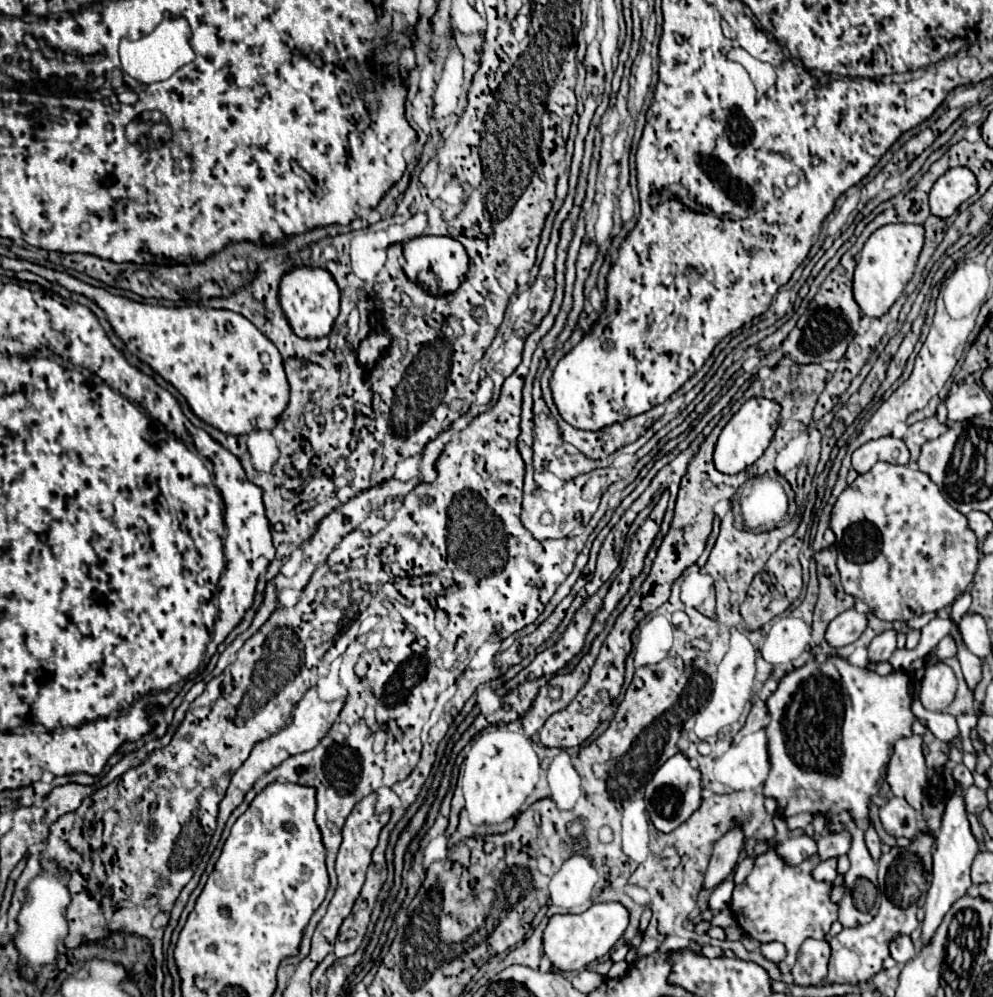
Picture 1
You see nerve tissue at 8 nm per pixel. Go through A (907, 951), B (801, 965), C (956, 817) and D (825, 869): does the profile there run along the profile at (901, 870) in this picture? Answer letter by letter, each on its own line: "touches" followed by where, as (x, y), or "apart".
A: touches (894, 940)
B: touches (828, 970)
C: touches (927, 891)
D: apart

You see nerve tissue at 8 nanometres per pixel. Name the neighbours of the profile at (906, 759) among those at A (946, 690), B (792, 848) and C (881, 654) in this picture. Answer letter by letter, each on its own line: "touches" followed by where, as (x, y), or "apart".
A: apart
B: apart
C: apart

